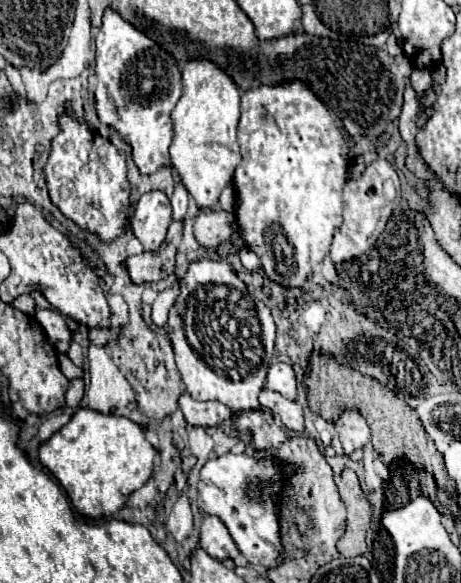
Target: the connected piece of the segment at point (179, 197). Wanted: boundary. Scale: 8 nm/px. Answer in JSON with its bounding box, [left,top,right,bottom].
[172,178,188,222]

